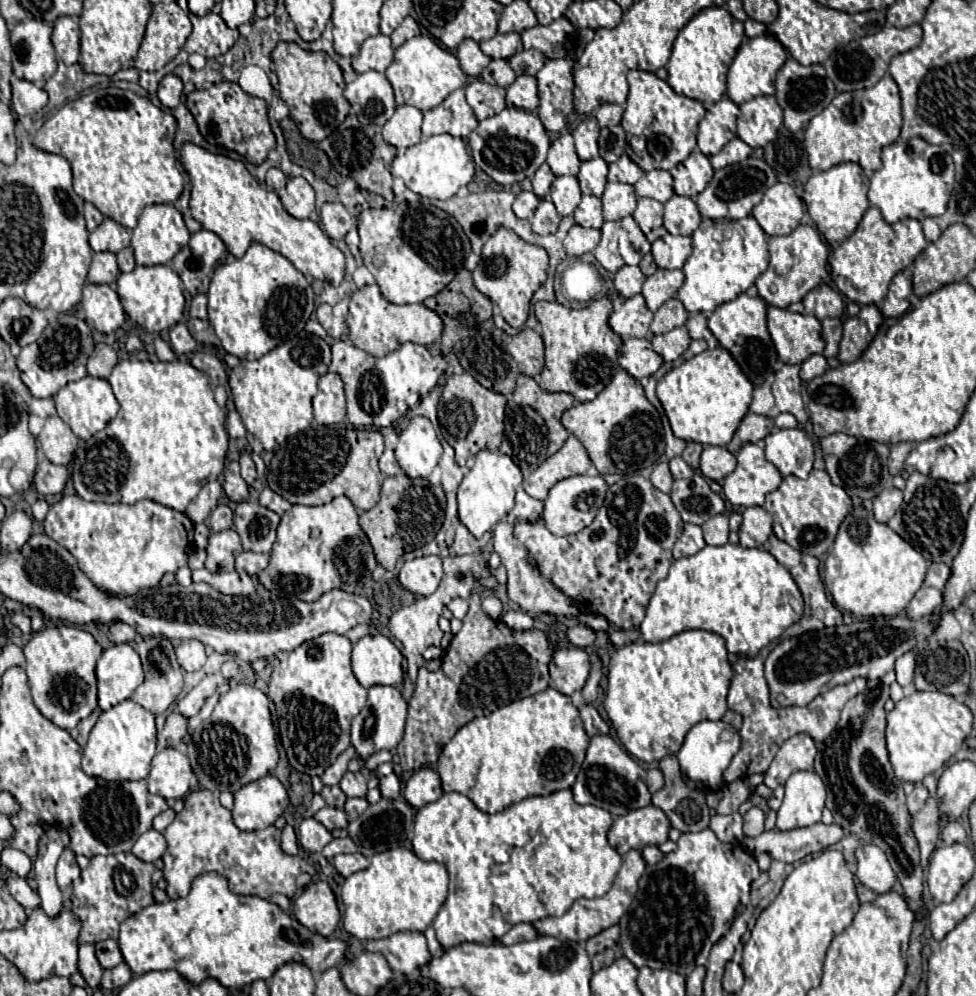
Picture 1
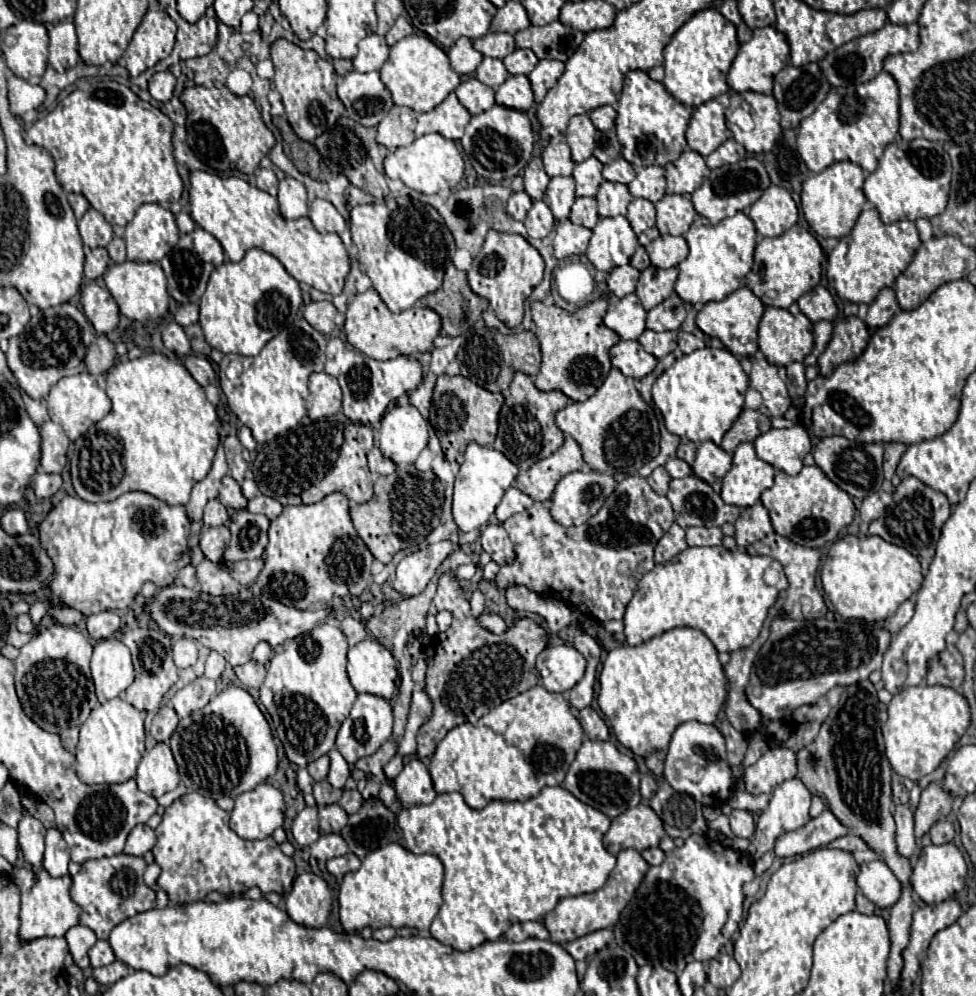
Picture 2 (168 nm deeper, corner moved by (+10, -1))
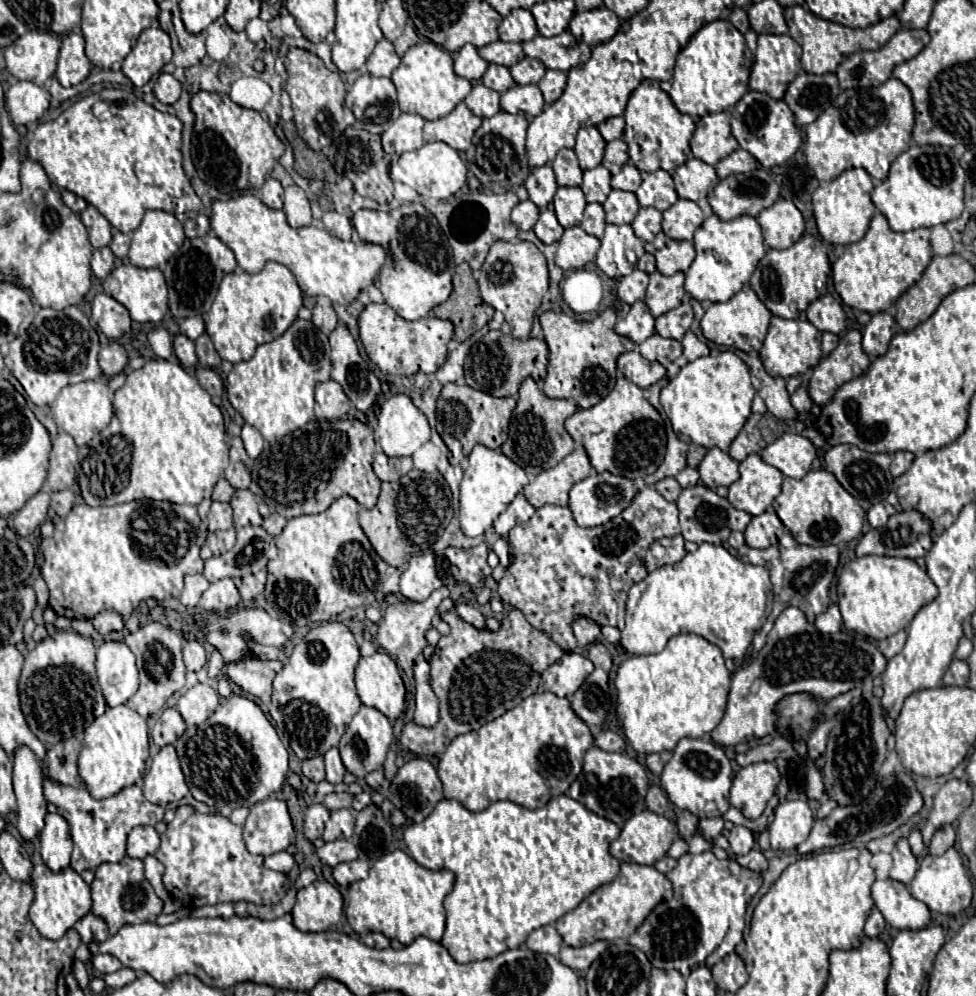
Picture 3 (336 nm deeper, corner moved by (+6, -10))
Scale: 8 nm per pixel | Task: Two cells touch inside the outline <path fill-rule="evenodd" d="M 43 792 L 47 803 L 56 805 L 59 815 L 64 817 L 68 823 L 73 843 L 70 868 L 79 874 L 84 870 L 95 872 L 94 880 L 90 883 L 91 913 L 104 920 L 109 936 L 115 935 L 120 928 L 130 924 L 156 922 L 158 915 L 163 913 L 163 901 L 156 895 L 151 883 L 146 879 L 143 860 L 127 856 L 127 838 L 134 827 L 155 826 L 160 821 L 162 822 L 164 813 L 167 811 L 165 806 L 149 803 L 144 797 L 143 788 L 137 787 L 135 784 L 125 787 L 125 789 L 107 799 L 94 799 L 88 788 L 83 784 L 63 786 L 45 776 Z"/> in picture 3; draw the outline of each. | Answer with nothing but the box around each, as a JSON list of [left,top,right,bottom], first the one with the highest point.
[[43,776,167,874],[90,857,163,936]]

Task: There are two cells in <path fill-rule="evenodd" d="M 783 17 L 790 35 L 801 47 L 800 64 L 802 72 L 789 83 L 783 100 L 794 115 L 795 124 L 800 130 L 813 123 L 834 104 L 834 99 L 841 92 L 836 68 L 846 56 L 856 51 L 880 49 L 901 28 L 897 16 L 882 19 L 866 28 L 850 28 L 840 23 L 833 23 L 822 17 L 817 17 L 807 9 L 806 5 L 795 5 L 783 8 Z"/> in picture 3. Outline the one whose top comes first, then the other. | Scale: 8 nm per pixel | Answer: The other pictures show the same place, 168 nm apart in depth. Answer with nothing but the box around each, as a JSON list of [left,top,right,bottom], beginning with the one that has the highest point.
[[783,5,901,75],[783,71,839,130]]

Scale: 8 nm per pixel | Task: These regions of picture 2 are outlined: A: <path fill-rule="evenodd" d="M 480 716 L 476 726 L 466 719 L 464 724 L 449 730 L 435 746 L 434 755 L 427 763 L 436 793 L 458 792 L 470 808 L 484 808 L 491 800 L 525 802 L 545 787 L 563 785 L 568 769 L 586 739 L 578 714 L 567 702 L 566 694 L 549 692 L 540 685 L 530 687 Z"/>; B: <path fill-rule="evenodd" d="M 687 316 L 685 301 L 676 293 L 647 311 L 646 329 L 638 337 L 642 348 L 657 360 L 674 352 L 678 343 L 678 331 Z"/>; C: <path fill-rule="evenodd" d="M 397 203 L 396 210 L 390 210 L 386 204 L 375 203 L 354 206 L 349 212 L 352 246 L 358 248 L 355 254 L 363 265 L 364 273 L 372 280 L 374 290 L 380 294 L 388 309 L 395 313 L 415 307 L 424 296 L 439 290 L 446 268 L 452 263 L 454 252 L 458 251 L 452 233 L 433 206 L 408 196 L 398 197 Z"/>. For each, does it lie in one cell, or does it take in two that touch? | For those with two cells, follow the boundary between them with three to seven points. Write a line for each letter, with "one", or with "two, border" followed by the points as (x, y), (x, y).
A: one
B: two, border (647, 329), (654, 331), (677, 331)
C: one

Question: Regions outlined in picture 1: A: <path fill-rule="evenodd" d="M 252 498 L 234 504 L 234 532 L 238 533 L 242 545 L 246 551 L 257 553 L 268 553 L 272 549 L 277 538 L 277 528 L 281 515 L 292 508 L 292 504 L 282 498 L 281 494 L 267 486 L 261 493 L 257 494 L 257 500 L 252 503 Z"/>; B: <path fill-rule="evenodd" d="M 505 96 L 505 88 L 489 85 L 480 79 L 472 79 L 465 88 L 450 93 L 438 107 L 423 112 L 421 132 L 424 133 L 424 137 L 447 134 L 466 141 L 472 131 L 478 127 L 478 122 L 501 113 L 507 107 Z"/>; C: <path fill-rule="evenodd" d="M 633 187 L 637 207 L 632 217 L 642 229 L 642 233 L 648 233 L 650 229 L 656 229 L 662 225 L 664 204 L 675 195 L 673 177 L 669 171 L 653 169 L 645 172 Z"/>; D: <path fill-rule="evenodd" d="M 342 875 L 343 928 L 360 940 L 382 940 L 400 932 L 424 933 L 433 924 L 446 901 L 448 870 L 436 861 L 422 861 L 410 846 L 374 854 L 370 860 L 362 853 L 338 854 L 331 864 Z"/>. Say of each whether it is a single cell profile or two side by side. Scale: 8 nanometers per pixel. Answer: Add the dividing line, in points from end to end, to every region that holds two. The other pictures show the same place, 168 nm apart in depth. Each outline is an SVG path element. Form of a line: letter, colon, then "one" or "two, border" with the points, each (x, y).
A: two, border (256, 500), (268, 508), (280, 516)
B: two, border (465, 88), (465, 101), (478, 121)
C: two, border (637, 198), (654, 198), (663, 204)
D: two, border (369, 860), (370, 864), (368, 866), (342, 879)

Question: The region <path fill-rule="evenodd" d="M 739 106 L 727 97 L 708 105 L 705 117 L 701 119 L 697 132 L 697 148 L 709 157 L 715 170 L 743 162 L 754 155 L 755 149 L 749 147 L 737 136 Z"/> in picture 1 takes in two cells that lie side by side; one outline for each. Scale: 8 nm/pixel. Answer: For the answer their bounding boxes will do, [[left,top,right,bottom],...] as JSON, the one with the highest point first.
[[697,97,739,157],[709,136,755,170]]

